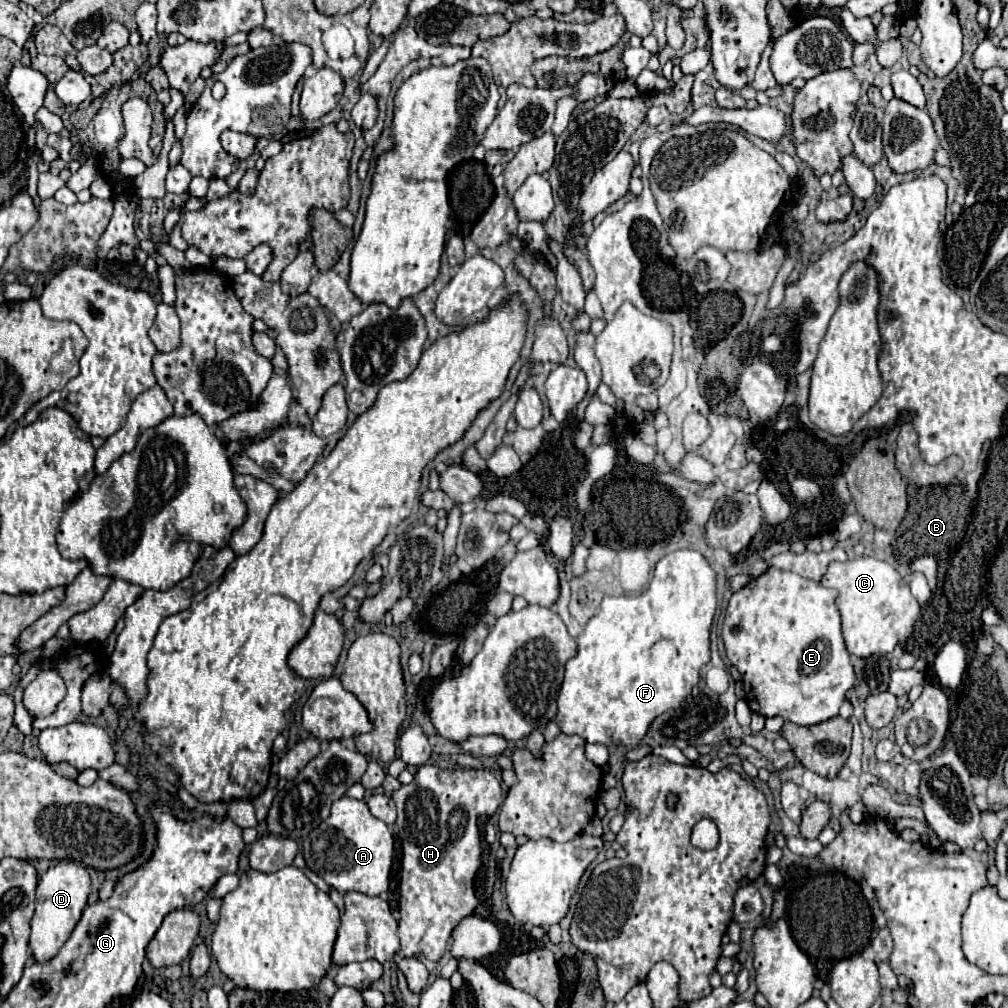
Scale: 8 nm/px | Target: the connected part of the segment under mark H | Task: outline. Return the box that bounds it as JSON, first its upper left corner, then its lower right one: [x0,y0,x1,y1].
[392,764,504,962]

